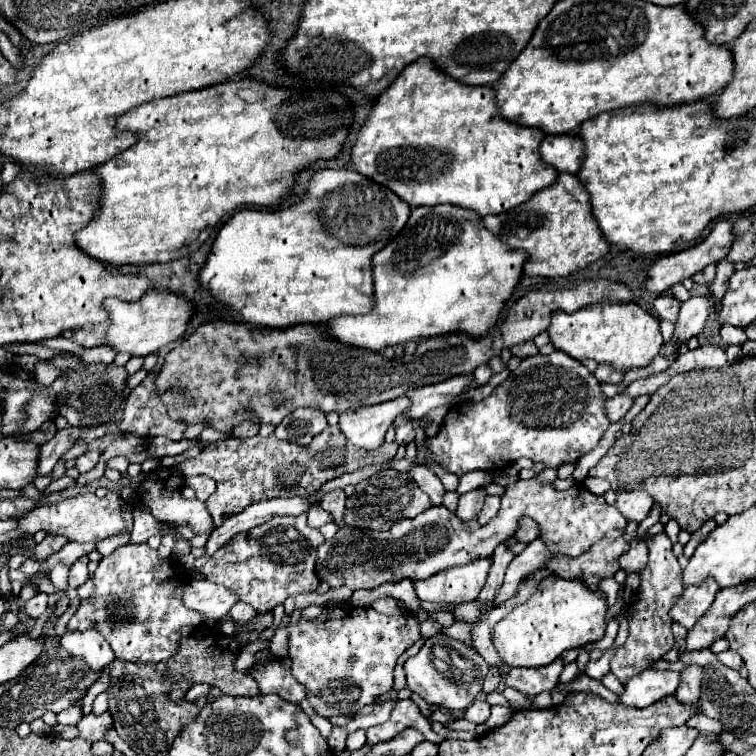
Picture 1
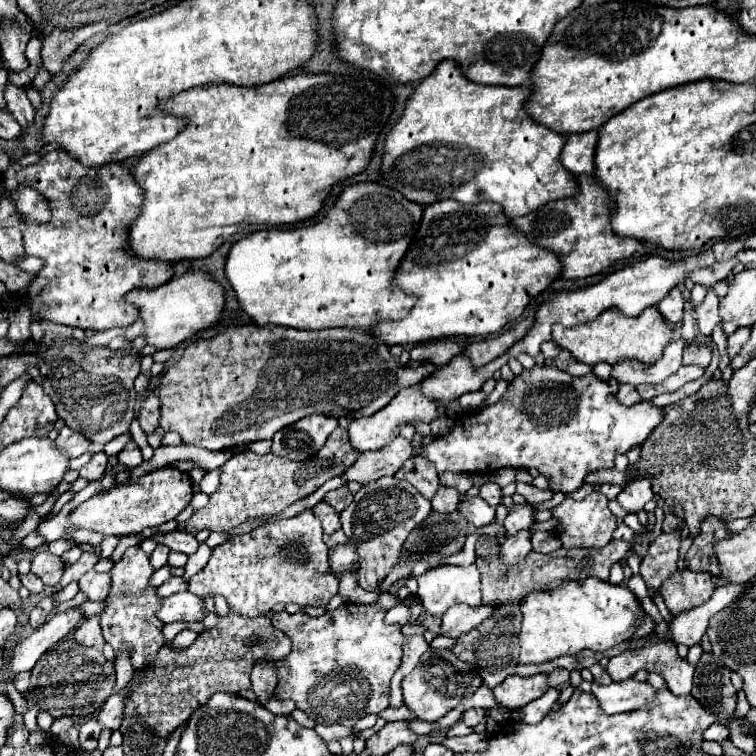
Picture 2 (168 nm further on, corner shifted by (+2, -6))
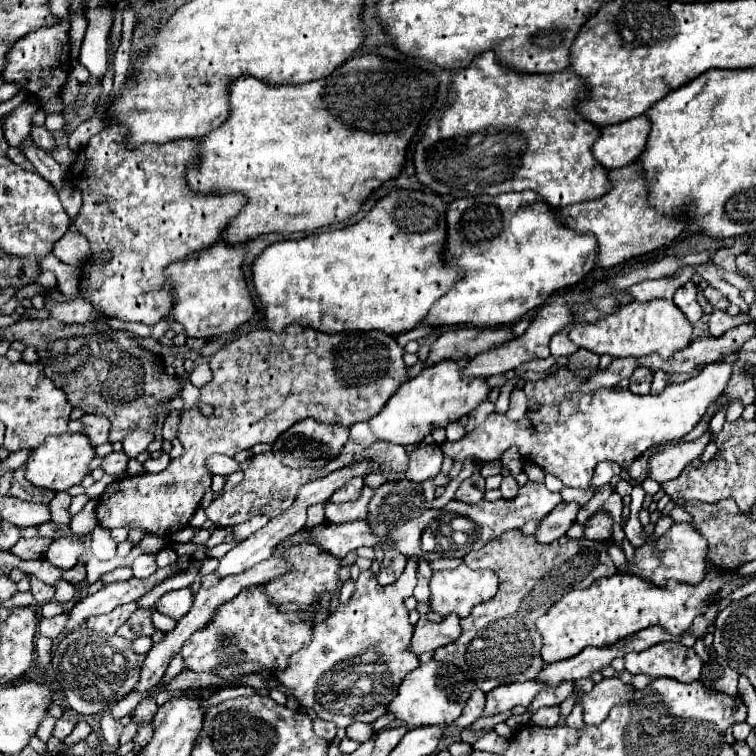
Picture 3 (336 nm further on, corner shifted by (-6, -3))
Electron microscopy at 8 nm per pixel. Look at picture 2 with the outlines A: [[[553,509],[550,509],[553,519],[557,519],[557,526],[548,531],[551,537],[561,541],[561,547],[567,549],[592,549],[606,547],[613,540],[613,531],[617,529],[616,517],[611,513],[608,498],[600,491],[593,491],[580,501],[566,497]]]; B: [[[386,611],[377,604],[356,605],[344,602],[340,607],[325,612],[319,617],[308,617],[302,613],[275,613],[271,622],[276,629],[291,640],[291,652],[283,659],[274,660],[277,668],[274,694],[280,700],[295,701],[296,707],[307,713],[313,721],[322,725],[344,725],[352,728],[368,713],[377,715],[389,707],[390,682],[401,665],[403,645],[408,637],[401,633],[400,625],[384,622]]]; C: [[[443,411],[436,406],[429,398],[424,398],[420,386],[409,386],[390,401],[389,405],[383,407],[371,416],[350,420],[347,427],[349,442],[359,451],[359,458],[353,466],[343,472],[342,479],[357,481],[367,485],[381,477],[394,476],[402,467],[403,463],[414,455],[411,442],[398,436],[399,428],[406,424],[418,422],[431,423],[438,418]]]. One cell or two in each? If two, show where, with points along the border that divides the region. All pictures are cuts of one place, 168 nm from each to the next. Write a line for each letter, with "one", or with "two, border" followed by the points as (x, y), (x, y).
A: one
B: one
C: two, border (398, 436), (395, 436), (379, 450), (359, 453)

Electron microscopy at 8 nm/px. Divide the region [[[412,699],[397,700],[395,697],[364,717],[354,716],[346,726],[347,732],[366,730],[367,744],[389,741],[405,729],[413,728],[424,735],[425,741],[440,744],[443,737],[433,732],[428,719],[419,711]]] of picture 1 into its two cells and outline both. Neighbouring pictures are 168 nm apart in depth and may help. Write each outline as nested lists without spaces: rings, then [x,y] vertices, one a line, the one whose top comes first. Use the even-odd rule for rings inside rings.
[[[394,697],[385,704],[381,704],[381,706],[375,705],[373,712],[369,713],[369,715],[365,715],[364,717],[354,716],[354,718],[351,718],[349,724],[346,726],[347,732],[350,734],[359,729],[367,730],[370,729],[370,727],[374,727],[374,725],[387,722],[387,720],[390,719],[391,712],[394,707],[396,707],[397,703],[398,700]]]
[[[412,699],[398,700],[387,722],[366,730],[366,743],[374,746],[382,741],[389,741],[405,729],[413,728],[424,735],[425,741],[440,744],[443,737],[433,732],[428,719],[419,710]]]

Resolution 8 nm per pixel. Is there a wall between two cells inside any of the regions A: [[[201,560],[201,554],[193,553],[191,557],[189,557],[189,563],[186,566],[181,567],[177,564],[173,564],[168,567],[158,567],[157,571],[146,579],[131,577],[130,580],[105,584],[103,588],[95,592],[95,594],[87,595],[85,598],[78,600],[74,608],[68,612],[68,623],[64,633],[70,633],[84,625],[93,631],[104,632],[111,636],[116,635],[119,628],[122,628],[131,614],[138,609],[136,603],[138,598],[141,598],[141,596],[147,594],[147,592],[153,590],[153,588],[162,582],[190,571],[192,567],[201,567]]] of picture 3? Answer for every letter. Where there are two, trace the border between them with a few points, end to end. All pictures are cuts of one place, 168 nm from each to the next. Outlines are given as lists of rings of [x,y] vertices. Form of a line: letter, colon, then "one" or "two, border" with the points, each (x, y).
A: two, border (135, 601), (123, 603), (106, 613), (91, 615), (84, 625)

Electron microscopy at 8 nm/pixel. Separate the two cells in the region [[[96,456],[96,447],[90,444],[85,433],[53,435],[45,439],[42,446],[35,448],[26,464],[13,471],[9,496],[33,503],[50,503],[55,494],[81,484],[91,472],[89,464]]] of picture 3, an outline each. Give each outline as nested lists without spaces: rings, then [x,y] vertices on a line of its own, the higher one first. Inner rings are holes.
[[[85,433],[53,435],[45,439],[42,446],[35,448],[26,460],[26,478],[34,486],[48,488],[52,492],[67,491],[71,486],[81,484],[91,472],[89,464],[96,456],[96,447],[90,444]]]
[[[26,465],[19,466],[12,474],[11,490],[8,492],[12,498],[33,503],[50,503],[55,497],[56,492],[52,492],[48,488],[34,486],[27,480]]]

